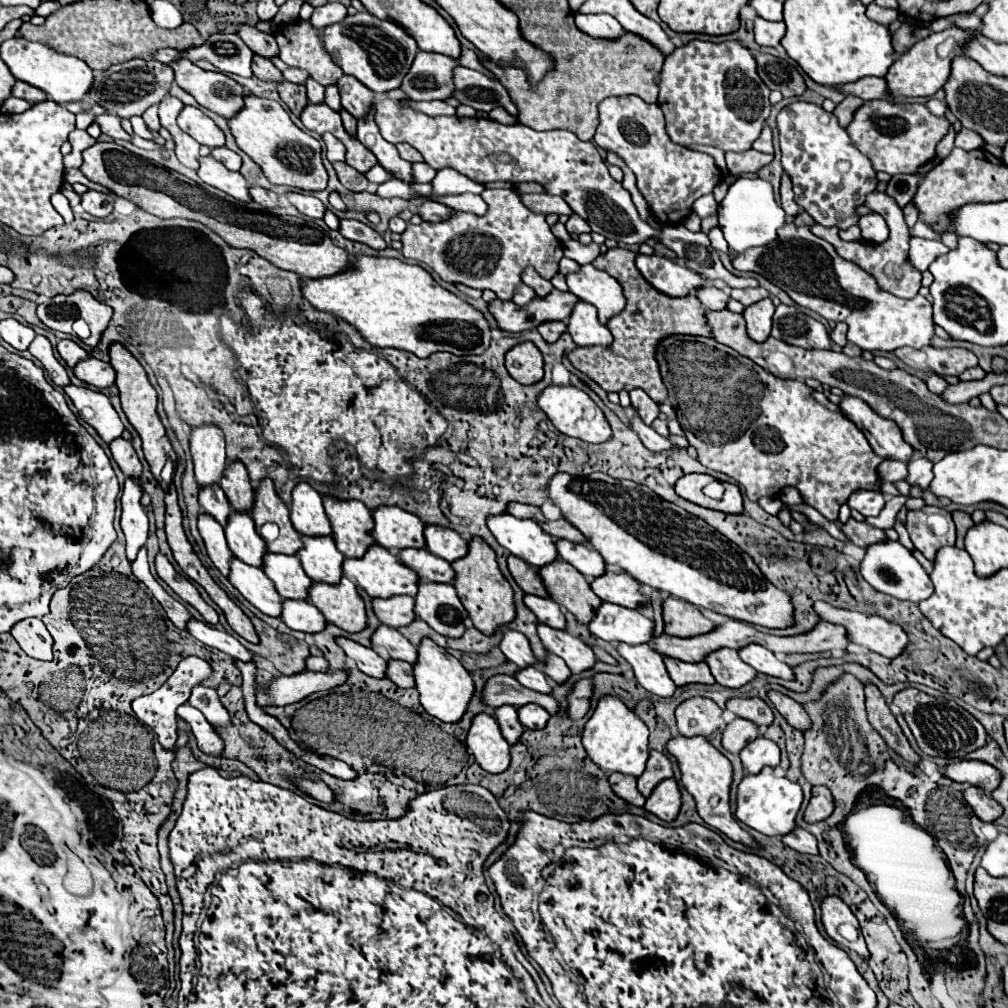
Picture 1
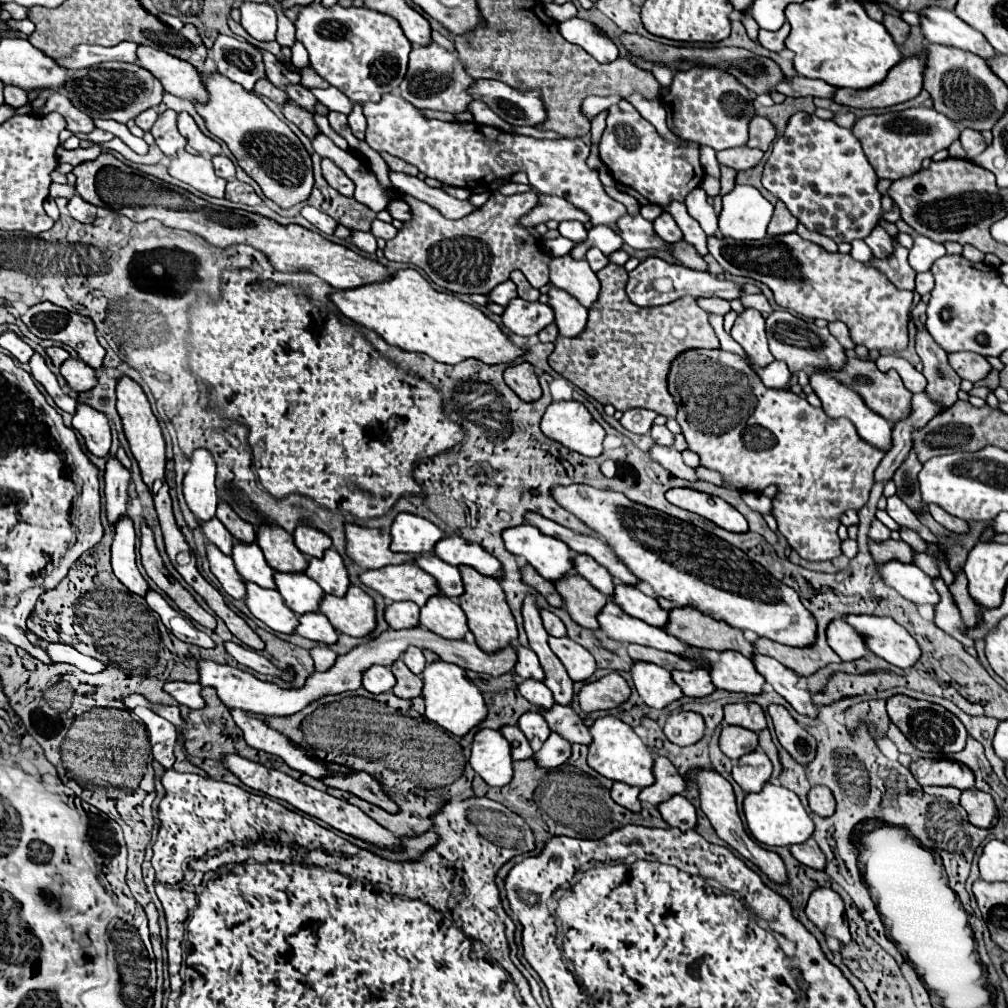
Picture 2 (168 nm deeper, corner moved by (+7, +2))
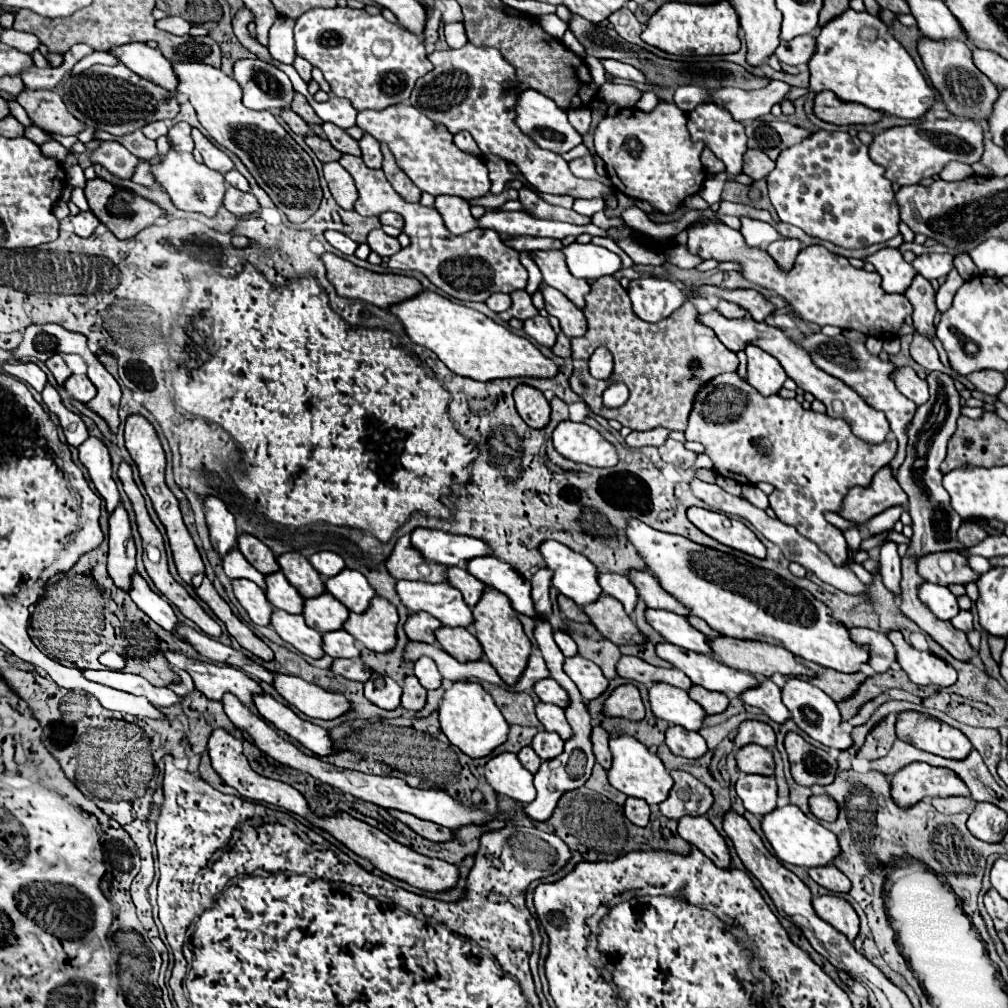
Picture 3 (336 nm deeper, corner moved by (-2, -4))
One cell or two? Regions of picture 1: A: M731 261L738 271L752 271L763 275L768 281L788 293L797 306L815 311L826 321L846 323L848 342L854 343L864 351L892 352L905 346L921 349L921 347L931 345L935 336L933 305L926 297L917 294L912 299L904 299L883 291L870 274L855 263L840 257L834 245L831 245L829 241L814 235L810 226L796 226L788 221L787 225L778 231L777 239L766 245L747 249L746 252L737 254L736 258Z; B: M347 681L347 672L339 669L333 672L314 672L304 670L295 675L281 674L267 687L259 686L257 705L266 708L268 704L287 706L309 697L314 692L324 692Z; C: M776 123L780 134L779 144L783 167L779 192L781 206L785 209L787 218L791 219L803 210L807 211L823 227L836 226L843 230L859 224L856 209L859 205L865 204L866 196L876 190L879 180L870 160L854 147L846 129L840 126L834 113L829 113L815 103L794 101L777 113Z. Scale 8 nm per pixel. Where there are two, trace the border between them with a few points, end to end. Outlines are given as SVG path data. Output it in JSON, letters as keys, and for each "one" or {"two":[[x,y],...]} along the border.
{"A":"one","B":"one","C":{"two":[[783,172],[790,178],[794,199],[801,209]]}}

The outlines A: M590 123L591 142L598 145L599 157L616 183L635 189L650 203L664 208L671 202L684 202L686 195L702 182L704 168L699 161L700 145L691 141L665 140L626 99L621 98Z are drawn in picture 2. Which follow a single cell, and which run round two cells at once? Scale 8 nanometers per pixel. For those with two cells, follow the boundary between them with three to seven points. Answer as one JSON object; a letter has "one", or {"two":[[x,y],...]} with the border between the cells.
{"A":{"two":[[608,111],[605,117],[606,127],[601,133],[598,144]]}}

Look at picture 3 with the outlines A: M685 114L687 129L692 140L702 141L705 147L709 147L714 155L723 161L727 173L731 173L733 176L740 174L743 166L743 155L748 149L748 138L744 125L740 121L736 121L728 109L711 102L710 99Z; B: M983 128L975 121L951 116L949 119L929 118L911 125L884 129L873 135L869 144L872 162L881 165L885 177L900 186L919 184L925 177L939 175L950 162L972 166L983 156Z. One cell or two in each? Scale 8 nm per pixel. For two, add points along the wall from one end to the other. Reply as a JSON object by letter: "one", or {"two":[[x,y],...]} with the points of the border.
{"A":"one","B":"one"}

